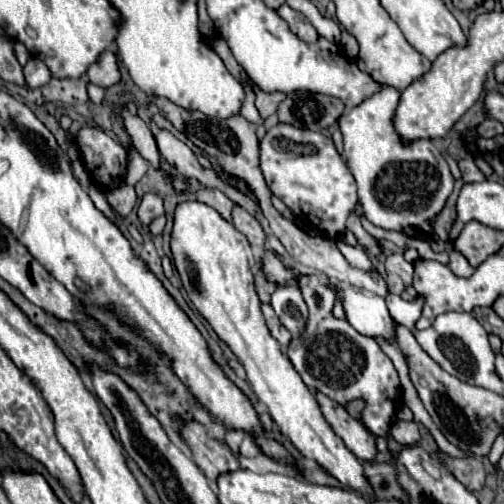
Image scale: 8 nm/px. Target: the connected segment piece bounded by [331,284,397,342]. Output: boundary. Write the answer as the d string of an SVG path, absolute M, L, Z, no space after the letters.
M331 286L343 304L345 320L363 336L395 342L397 322L391 318L385 300L353 286Z

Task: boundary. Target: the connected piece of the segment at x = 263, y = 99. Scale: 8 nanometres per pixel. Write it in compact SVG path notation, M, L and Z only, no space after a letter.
M257 90L257 96L255 96L255 106L257 106L257 110L259 110L261 118L265 120L265 118L269 118L271 114L275 114L275 110L277 110L277 106L279 106L279 102L281 102L283 98L285 98L285 96L283 96L281 92L265 94L265 92Z

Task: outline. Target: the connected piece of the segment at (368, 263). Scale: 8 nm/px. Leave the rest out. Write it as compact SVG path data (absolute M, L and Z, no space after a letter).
M339 240L337 246L339 246L341 254L347 258L347 262L349 262L351 266L355 266L355 268L359 268L359 270L365 270L365 272L375 270L373 260L361 250L361 246L351 246L351 244L343 242L343 240Z

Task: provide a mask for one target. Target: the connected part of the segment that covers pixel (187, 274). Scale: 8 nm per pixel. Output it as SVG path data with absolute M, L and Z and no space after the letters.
M187 200L177 204L175 208L171 252L173 264L181 276L189 300L211 324L217 336L241 360L253 392L261 402L267 404L269 414L273 416L281 432L289 436L293 446L305 458L317 460L341 484L357 490L359 494L365 494L365 498L371 498L373 490L363 476L363 464L357 460L355 454L349 454L349 450L345 450L345 442L341 442L341 438L337 438L337 434L329 430L329 424L325 422L325 418L321 418L321 410L313 392L301 382L301 376L297 374L297 370L293 370L293 364L281 352L281 346L277 346L277 340L269 334L269 328L265 326L261 302L253 286L255 258L247 238L237 232L235 226L227 222L215 208L199 200Z

